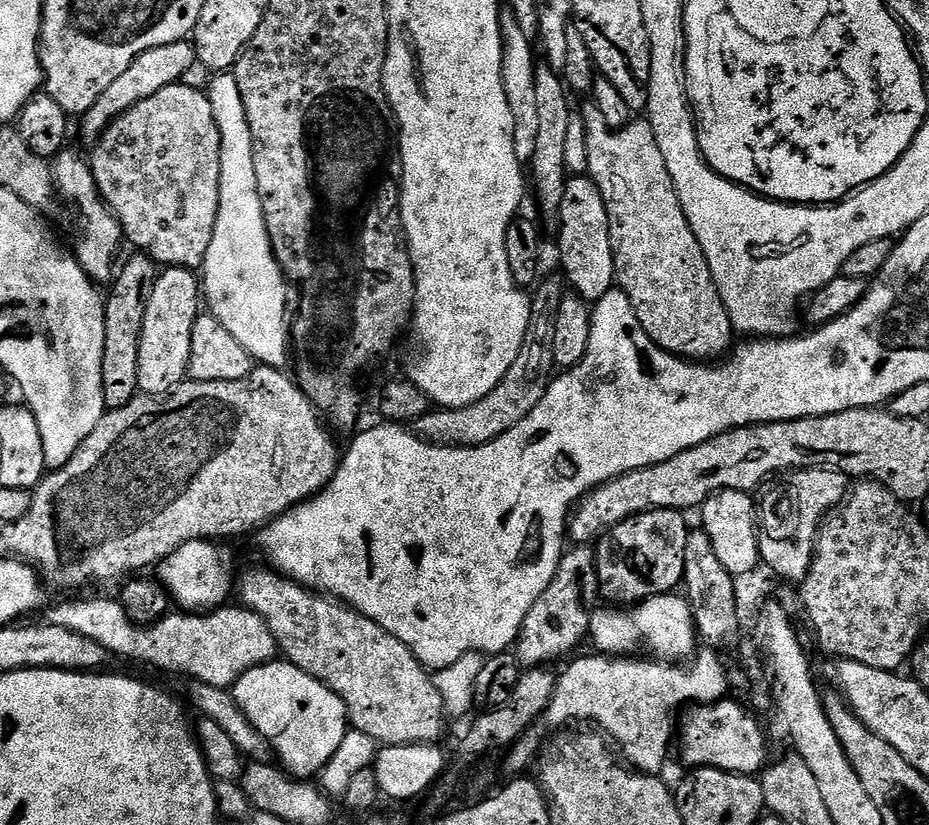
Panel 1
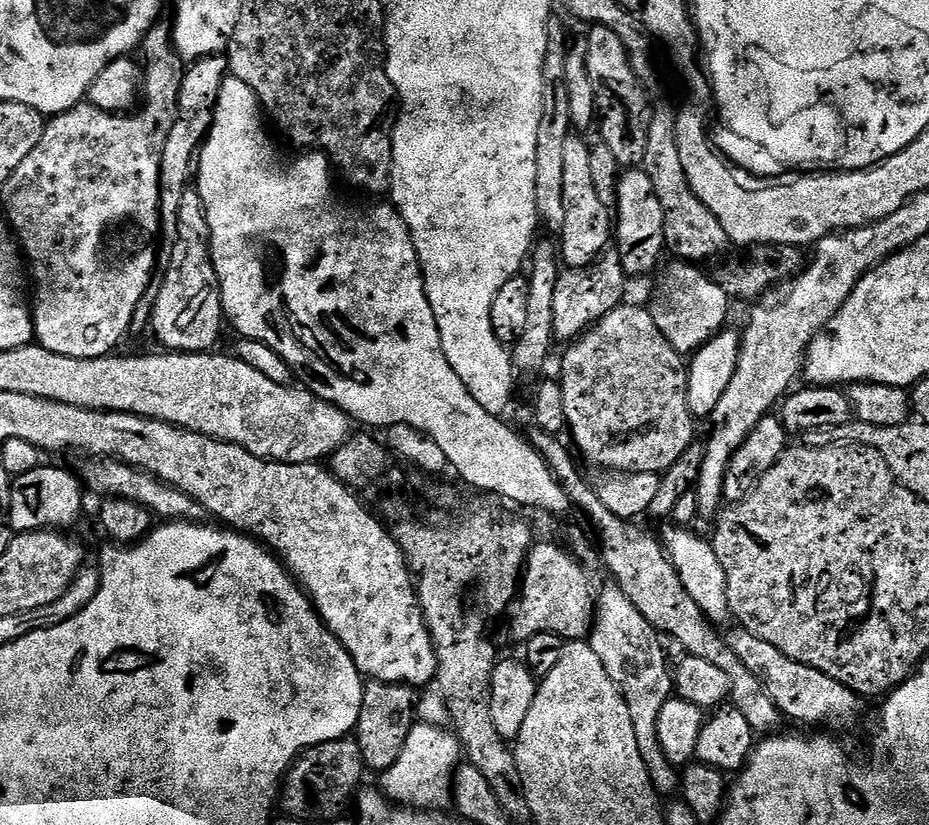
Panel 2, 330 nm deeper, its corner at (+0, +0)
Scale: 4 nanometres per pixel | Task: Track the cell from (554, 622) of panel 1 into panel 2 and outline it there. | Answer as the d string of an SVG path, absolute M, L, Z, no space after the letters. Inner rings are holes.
M624 302L606 314L599 323L588 328L575 342L567 345L568 353L560 360L558 379L562 386L562 399L566 405L567 431L572 432L571 443L575 451L592 464L608 468L609 473L655 472L662 474L697 439L697 421L688 401L688 370L681 356L658 330L647 307Z

